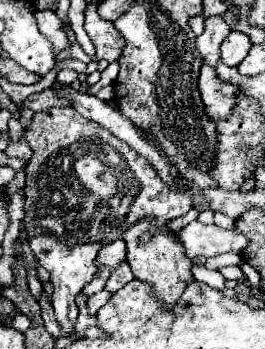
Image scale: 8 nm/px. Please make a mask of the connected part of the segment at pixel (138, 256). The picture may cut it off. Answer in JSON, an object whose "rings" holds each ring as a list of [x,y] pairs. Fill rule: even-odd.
{"rings":[[[143,218],[123,232],[123,240],[127,244],[127,264],[131,266],[135,278],[151,284],[165,308],[173,306],[183,294],[183,288],[193,280],[193,262],[187,258],[187,254],[183,254],[183,246],[179,246],[179,240],[173,236],[173,232],[167,226],[155,226],[155,218]],[[145,232],[151,232],[149,242],[141,242]]]}

